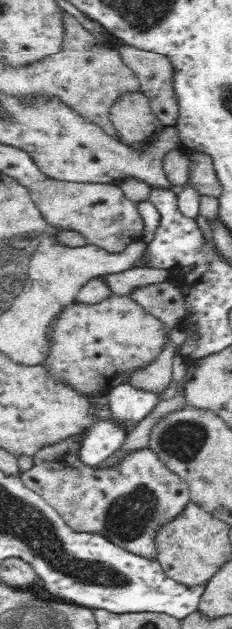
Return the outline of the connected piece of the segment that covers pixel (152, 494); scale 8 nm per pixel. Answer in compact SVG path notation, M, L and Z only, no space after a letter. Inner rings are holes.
M88 430L42 446L32 456L32 469L21 473L20 480L26 488L38 493L74 532L98 534L128 552L156 558L158 531L191 502L186 481L169 471L148 447L128 452L112 469L84 464L78 451Z

